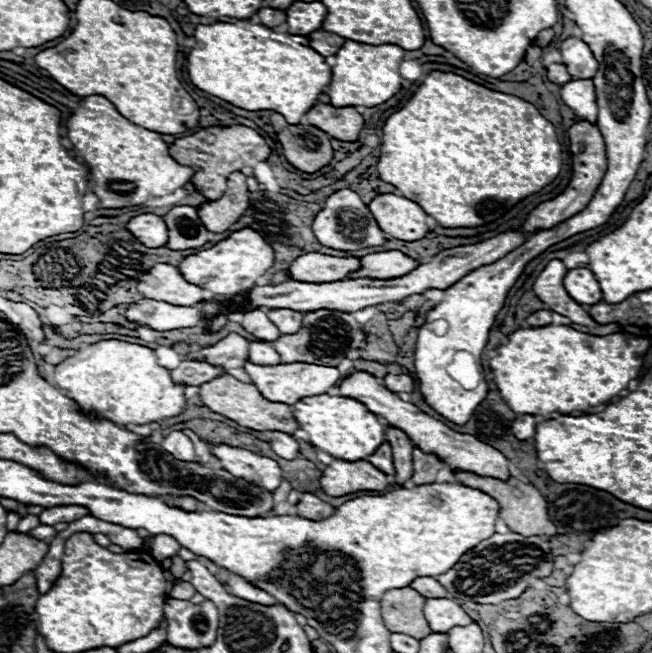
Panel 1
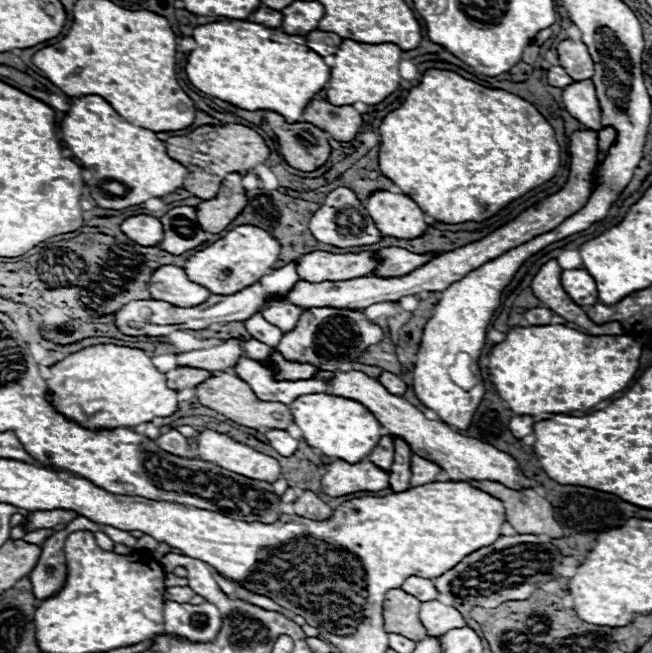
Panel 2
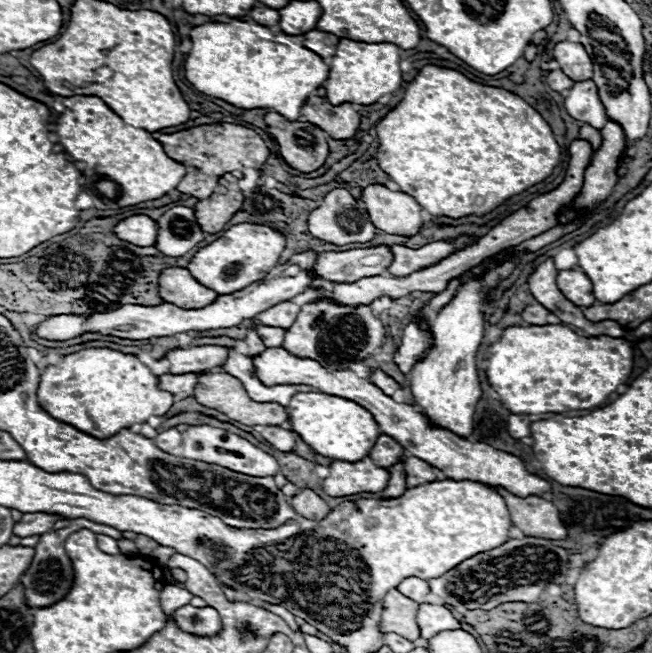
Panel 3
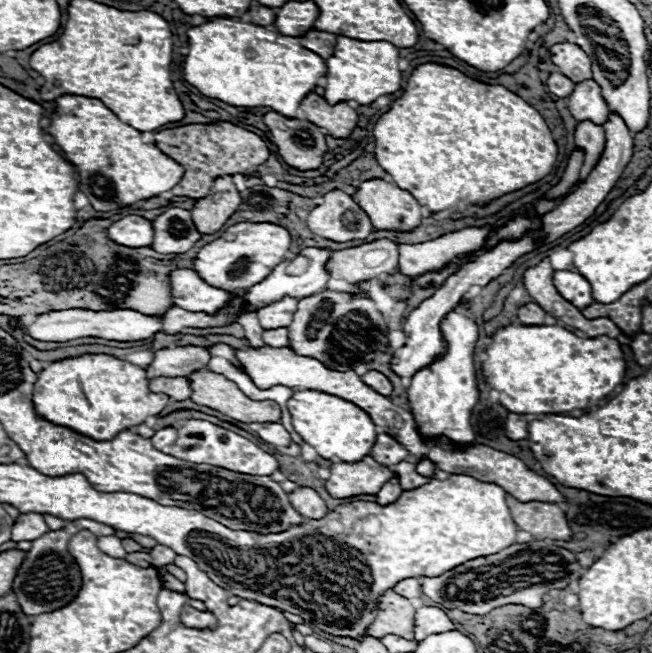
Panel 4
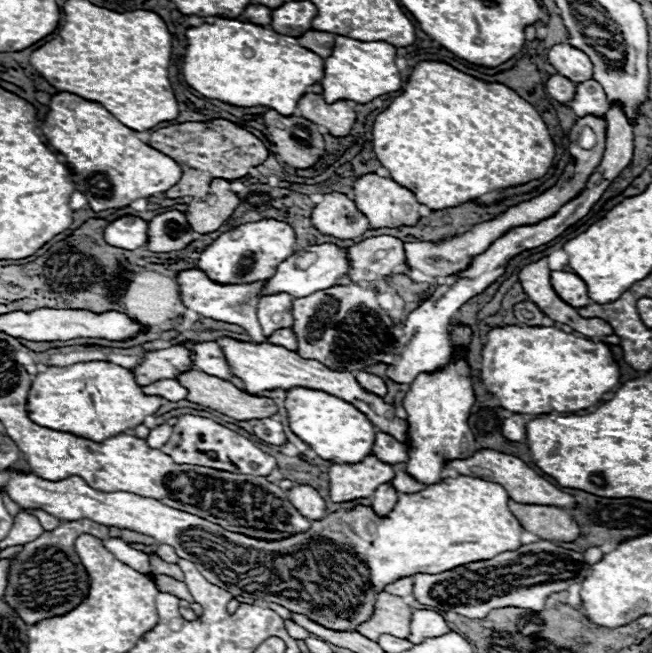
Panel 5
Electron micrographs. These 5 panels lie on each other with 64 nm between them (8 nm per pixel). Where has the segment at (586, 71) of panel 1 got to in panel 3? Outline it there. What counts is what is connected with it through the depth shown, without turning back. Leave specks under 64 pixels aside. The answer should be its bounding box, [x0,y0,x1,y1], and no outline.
[552,42,592,82]

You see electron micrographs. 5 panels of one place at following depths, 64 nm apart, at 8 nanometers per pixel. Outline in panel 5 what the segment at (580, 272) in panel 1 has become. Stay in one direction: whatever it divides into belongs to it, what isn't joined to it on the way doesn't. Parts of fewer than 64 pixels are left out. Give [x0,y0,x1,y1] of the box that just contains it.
[550,270,592,308]

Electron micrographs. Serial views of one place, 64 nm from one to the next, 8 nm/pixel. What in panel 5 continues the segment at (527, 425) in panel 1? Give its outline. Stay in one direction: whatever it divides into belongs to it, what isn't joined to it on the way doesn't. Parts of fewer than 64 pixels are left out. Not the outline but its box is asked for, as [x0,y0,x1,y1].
[502,414,526,442]

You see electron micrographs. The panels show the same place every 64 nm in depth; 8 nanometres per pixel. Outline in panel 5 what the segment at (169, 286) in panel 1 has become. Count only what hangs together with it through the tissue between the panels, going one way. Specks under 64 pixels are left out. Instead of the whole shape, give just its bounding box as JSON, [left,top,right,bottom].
[178,268,266,342]

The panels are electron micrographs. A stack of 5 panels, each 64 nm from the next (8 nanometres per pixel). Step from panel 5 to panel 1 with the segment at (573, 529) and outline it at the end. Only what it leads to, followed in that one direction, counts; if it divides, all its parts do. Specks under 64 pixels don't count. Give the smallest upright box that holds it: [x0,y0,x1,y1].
[456,472,556,536]

